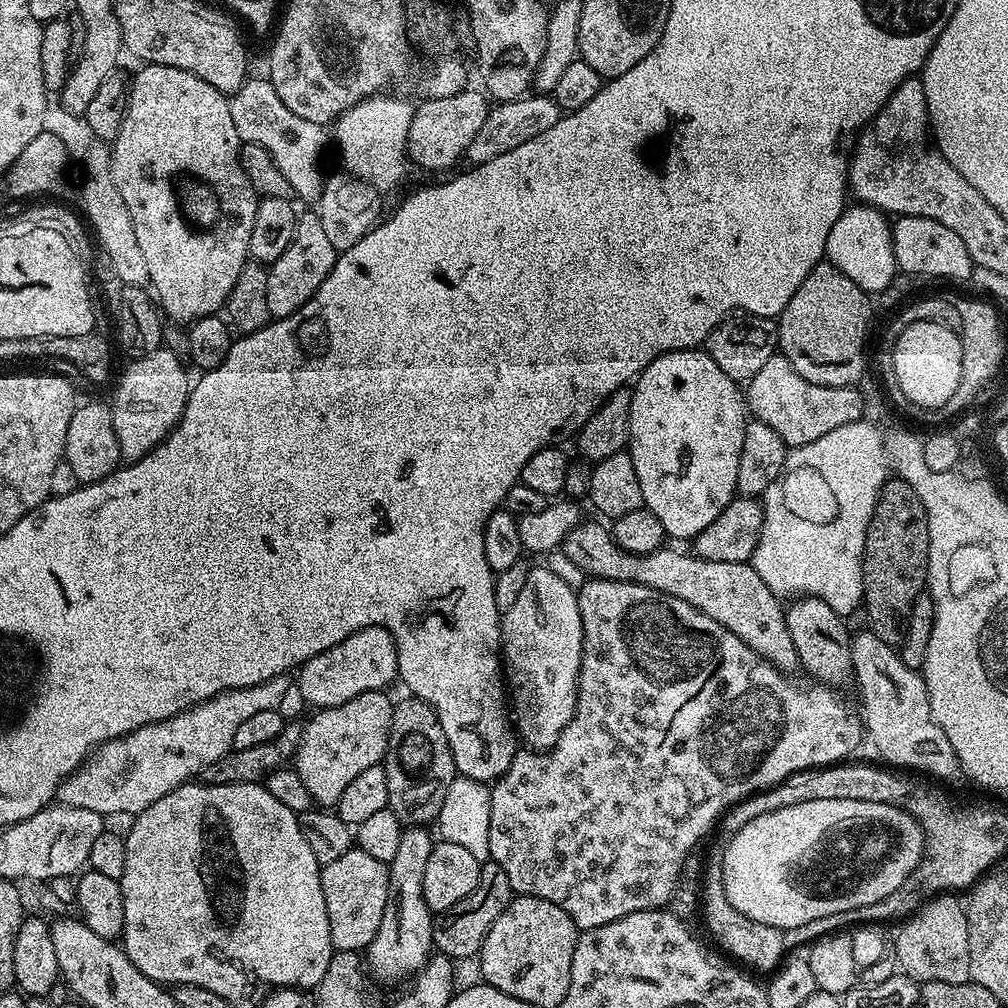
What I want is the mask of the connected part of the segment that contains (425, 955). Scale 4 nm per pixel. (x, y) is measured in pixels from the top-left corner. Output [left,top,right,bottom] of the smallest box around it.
[366,826,434,984]

